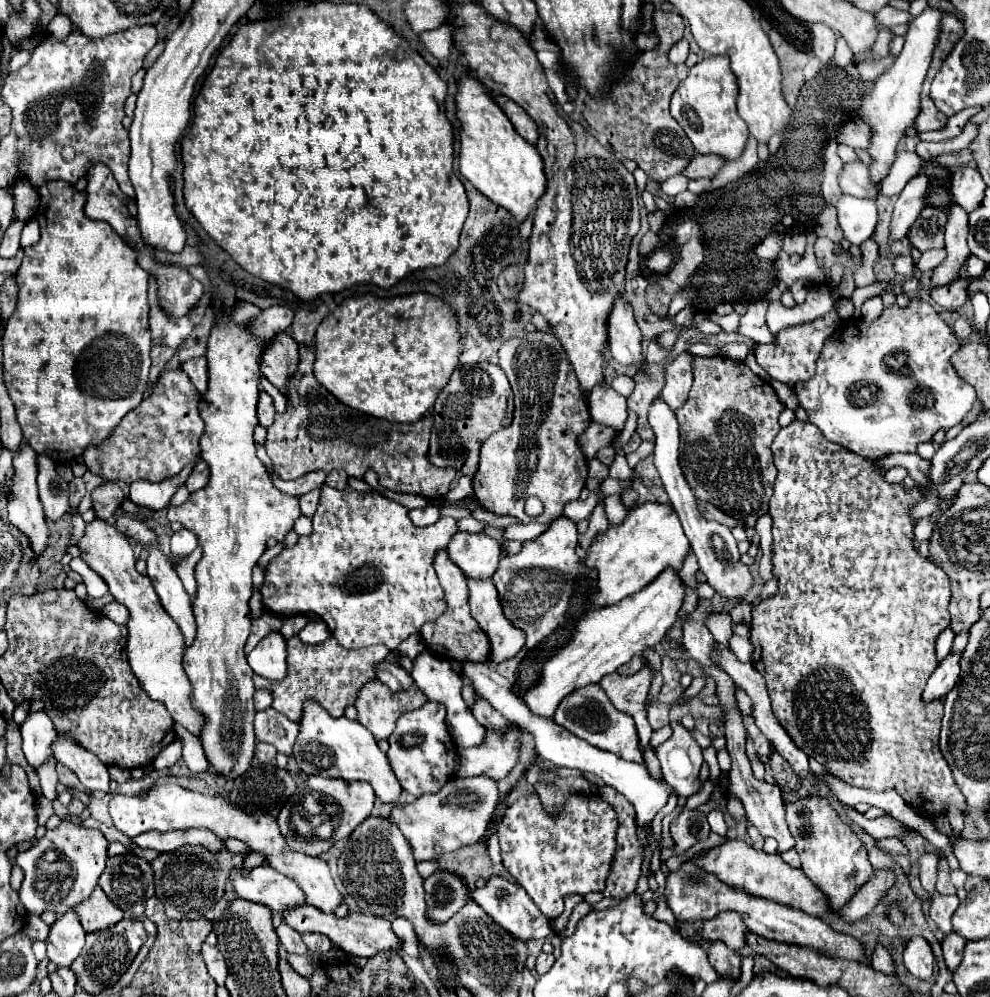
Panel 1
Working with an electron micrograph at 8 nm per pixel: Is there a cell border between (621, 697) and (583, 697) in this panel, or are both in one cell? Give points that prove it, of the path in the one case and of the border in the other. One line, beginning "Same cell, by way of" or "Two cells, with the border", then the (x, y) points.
Two cells, with the border (599, 683), (602, 690), (606, 692), (608, 698), (612, 701), (612, 704), (618, 710), (632, 716), (636, 723), (638, 738), (643, 749)

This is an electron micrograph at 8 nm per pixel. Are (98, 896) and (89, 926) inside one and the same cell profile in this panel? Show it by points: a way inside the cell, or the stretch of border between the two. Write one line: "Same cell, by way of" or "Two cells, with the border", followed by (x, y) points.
Same cell, by way of (90, 926)

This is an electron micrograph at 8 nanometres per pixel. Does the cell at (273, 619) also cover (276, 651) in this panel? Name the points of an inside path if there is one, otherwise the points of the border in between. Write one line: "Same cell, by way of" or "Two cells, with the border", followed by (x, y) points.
Two cells, with the border (247, 655), (250, 655), (250, 652), (256, 648), (264, 636), (268, 636), (274, 630), (280, 631)

